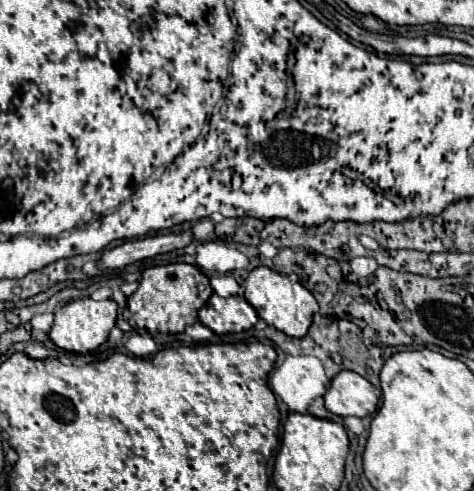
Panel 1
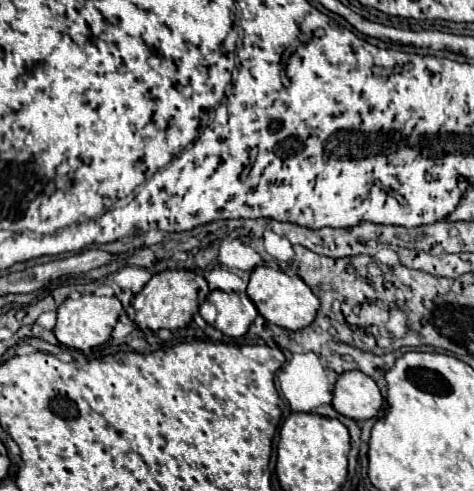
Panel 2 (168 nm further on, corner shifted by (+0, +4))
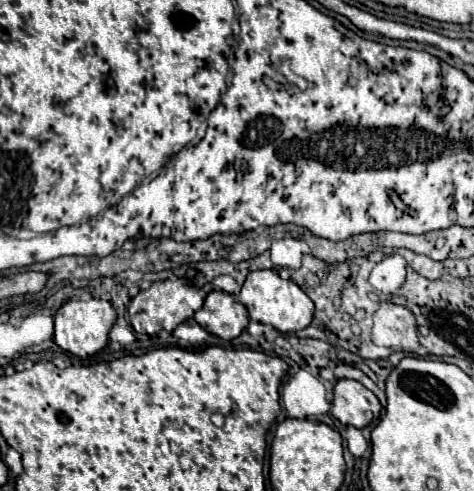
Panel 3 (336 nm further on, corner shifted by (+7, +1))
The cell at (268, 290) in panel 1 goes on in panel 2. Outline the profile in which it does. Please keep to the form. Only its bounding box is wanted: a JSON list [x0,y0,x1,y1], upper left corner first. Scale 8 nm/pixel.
[247,266,319,332]

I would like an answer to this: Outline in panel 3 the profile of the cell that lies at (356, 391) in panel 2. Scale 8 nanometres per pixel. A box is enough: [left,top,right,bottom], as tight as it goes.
[332,379,380,429]

